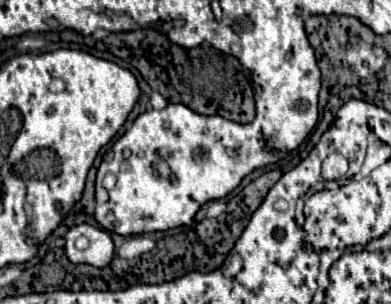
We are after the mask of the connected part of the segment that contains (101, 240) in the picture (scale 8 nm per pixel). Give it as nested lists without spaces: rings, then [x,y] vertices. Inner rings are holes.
[[[77,225],[65,235],[65,255],[73,263],[89,263],[93,267],[107,267],[115,257],[115,243],[111,235],[93,225]]]

